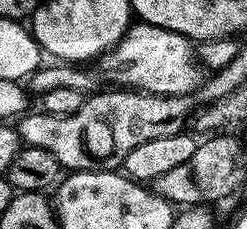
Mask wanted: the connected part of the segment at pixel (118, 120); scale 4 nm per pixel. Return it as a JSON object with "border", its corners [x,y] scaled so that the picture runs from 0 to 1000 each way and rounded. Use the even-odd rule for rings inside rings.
{"border":[[[587,393],[445,397],[462,402],[352,415],[316,476],[271,507],[109,485],[65,541],[77,616],[109,646],[194,655],[239,725],[283,751],[425,751],[474,738],[494,694],[579,620],[741,572],[737,520],[794,463],[789,424],[769,410],[632,419]]]}

